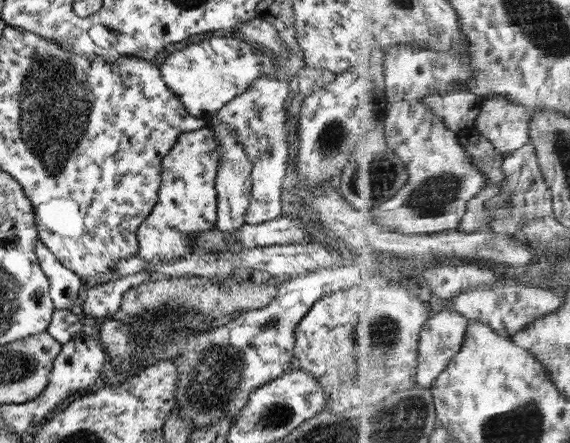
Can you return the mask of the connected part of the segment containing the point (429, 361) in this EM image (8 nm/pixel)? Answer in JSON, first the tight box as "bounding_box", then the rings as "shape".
{"bounding_box":[416,308,470,387],"shape":[[[451,308],[433,311],[431,318],[424,324],[420,334],[416,382],[423,387],[431,387],[442,372],[447,370],[453,357],[462,349],[470,320]]]}

